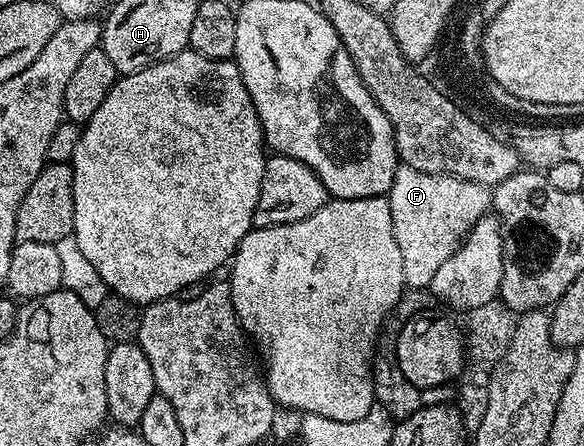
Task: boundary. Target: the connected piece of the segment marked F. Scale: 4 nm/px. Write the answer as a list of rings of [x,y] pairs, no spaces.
[[[400,166],[386,196],[393,217],[393,237],[401,248],[403,282],[411,289],[430,288],[433,273],[466,239],[471,226],[491,207],[491,191],[473,181],[452,175],[421,173],[412,167]]]

